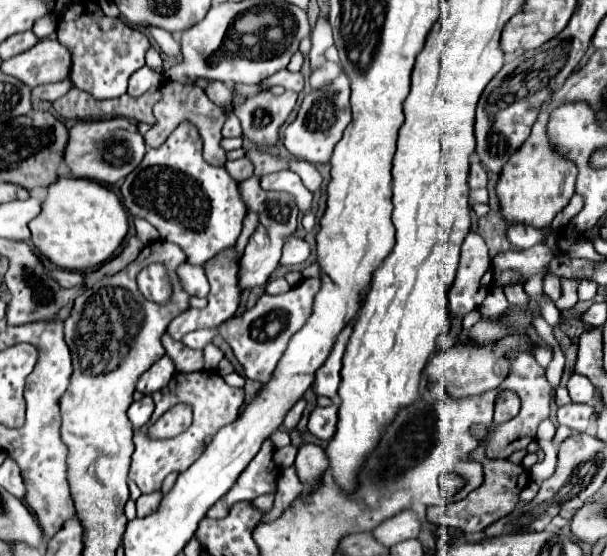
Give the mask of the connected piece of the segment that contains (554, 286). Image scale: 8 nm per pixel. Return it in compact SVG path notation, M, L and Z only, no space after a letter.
M551 273L543 279L543 291L553 299L557 301L561 297L561 283L559 283L559 277L553 277Z

